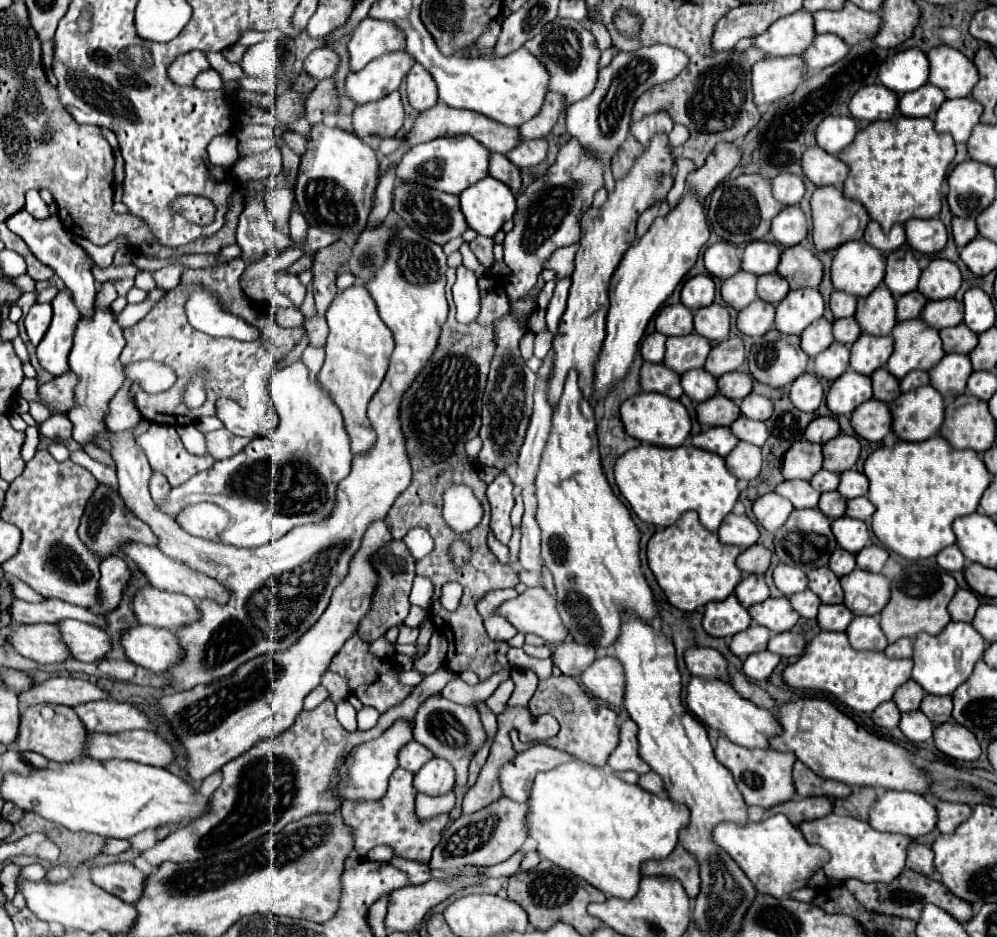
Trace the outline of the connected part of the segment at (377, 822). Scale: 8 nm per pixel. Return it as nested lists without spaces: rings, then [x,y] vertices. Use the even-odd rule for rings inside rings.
[[[397,768],[391,774],[387,794],[377,802],[345,802],[341,808],[343,820],[349,828],[353,828],[353,842],[359,856],[365,856],[375,846],[391,846],[395,856],[415,860],[419,864],[427,864],[431,860],[433,848],[439,844],[441,832],[449,822],[449,814],[439,814],[435,818],[421,820],[415,814],[415,796],[417,790],[413,786],[413,774],[405,768]]]

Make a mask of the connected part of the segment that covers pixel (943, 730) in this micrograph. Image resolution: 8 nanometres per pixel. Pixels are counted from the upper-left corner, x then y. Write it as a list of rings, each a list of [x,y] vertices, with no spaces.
[[[953,720],[941,724],[935,728],[935,746],[955,760],[977,760],[981,756],[981,748],[977,738],[963,728],[961,724],[955,724]]]

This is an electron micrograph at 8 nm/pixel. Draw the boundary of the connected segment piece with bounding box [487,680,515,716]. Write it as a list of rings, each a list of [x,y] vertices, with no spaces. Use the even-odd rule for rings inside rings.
[[[507,680],[507,682],[503,682],[503,684],[491,694],[491,698],[487,698],[487,706],[491,708],[491,712],[493,712],[495,716],[499,716],[499,714],[507,708],[507,700],[509,700],[509,696],[513,694],[513,690],[515,690],[515,682],[513,682],[513,680]]]

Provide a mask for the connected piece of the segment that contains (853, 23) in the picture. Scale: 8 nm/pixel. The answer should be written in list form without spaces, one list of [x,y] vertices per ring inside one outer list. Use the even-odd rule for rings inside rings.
[[[845,2],[841,10],[813,12],[813,18],[817,34],[835,34],[849,46],[875,36],[879,30],[879,14],[865,12],[851,2]]]

